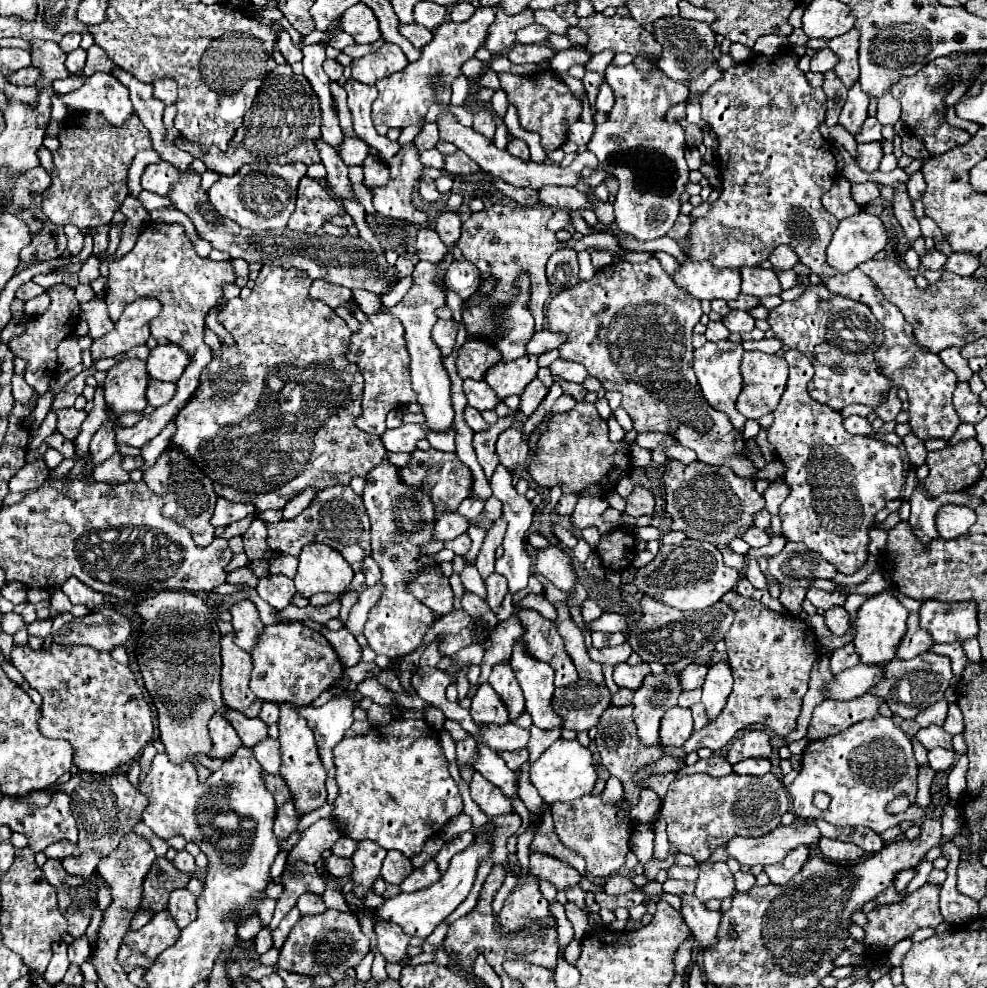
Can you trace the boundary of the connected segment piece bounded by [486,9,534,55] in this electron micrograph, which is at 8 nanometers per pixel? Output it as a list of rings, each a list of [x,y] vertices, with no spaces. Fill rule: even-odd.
[[[524,9],[518,15],[504,15],[502,11],[498,13],[496,21],[488,29],[486,37],[486,49],[492,55],[504,55],[514,43],[516,43],[516,31],[524,29],[526,25],[534,23],[532,9]]]

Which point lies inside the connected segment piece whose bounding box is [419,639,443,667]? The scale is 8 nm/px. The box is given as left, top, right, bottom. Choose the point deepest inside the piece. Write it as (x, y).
(431, 656)

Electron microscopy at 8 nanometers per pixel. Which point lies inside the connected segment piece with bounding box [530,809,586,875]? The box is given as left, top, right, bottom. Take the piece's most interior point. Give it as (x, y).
(545, 841)

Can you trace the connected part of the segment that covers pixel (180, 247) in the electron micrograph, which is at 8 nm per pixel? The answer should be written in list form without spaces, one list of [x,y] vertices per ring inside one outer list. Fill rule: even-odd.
[[[148,223],[138,235],[134,249],[122,259],[112,261],[108,267],[110,275],[104,301],[108,305],[110,319],[118,321],[124,305],[132,303],[138,297],[156,297],[162,303],[164,313],[152,319],[150,323],[152,337],[156,339],[166,337],[170,343],[180,345],[192,357],[192,363],[186,367],[184,375],[176,383],[178,389],[174,397],[166,405],[154,409],[150,415],[144,415],[144,419],[132,427],[122,427],[116,423],[118,445],[142,447],[152,437],[156,437],[172,417],[176,417],[176,413],[184,407],[184,401],[188,401],[188,397],[198,389],[202,369],[212,361],[212,351],[204,343],[204,317],[220,301],[224,285],[234,283],[236,275],[230,261],[212,261],[208,257],[206,259],[198,257],[194,245],[190,243],[182,225],[178,223]]]

